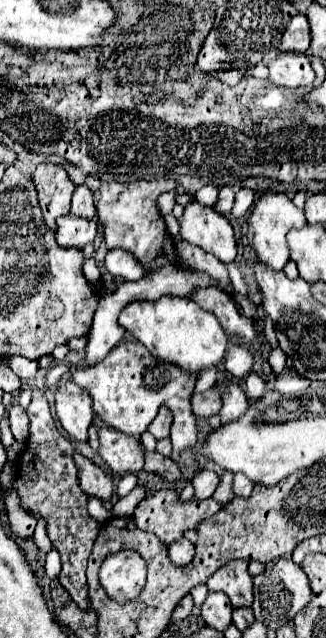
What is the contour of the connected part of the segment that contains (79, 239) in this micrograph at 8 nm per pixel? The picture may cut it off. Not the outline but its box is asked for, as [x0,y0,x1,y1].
[56,215,96,247]

